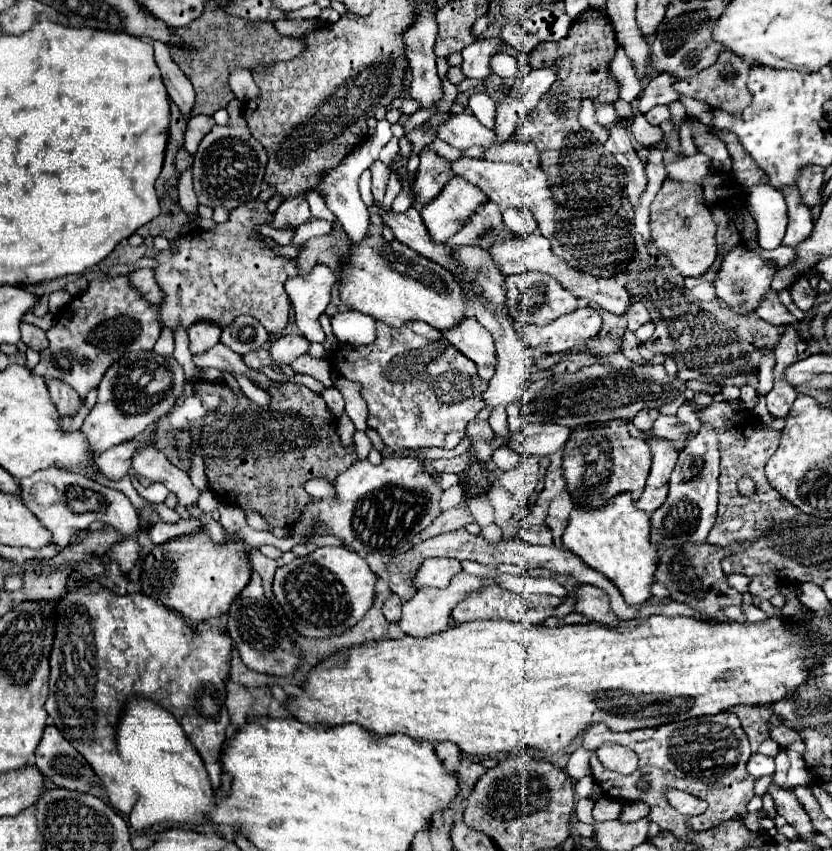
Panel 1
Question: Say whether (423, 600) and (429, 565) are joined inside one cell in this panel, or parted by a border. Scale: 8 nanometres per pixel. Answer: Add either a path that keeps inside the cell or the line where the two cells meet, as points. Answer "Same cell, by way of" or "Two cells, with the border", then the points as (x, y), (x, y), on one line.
Two cells, with the border (418, 589), (426, 587), (433, 587), (438, 589), (448, 588), (449, 584), (451, 583), (451, 580), (457, 574), (460, 574), (463, 571)

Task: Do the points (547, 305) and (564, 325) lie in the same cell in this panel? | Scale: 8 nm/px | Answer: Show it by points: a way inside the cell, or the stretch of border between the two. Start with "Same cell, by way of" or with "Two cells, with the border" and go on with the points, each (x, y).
Two cells, with the border (512, 319), (527, 324), (547, 325), (549, 322), (559, 318), (559, 316), (573, 312), (577, 308), (585, 307), (587, 304)

